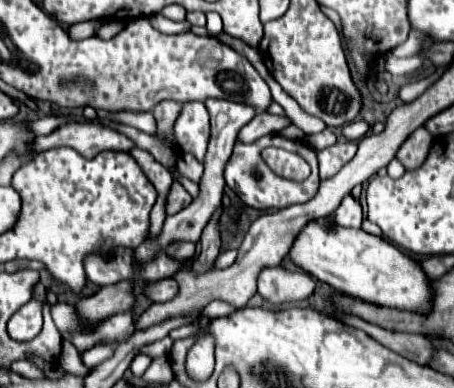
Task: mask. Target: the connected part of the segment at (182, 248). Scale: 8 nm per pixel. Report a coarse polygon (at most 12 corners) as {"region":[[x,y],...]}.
{"region":[[176,243],[172,259],[188,261],[194,257],[192,243]]}

